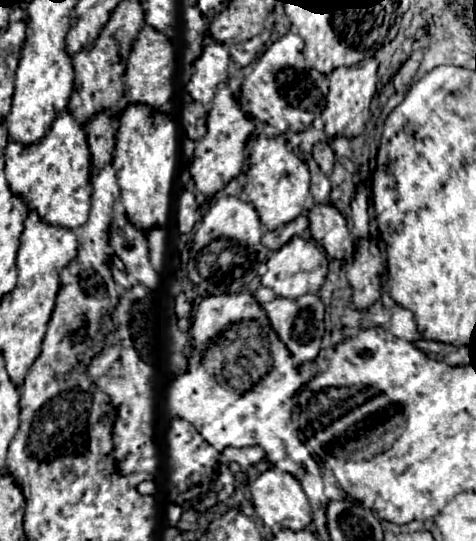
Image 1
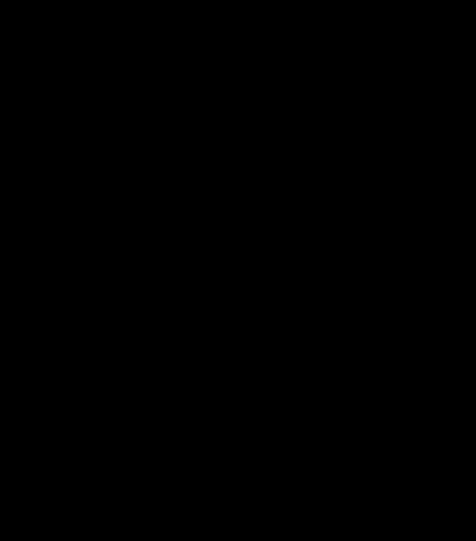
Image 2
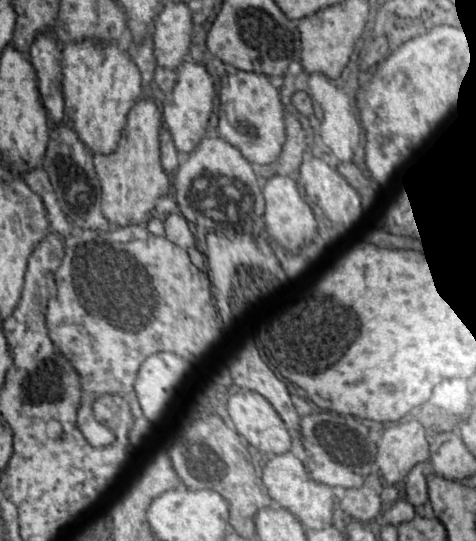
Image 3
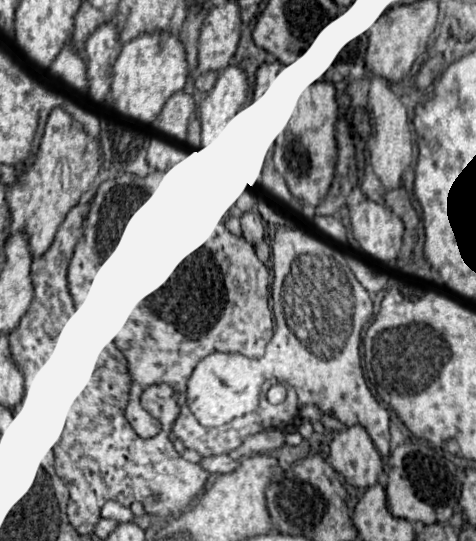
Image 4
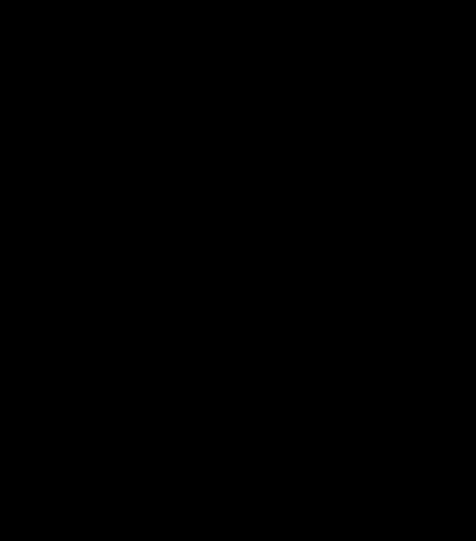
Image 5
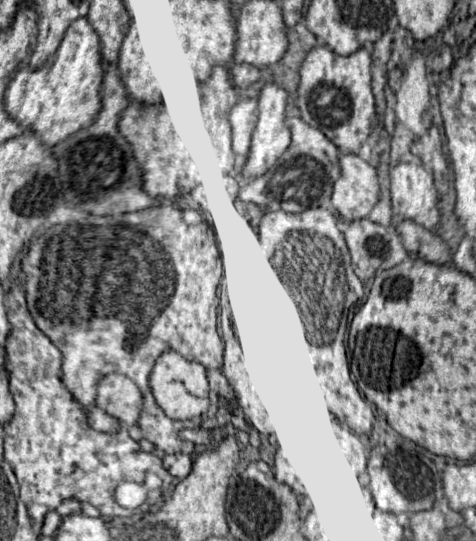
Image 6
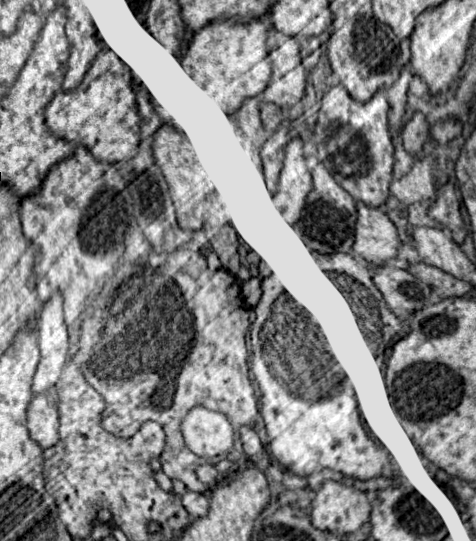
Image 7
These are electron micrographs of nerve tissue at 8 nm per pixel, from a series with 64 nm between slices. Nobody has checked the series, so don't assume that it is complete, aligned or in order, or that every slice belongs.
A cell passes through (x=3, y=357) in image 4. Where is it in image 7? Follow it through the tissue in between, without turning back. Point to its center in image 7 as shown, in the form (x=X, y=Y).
(x=43, y=422)

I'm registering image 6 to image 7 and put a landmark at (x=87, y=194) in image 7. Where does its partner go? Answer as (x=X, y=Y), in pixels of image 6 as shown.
(x=23, y=169)

